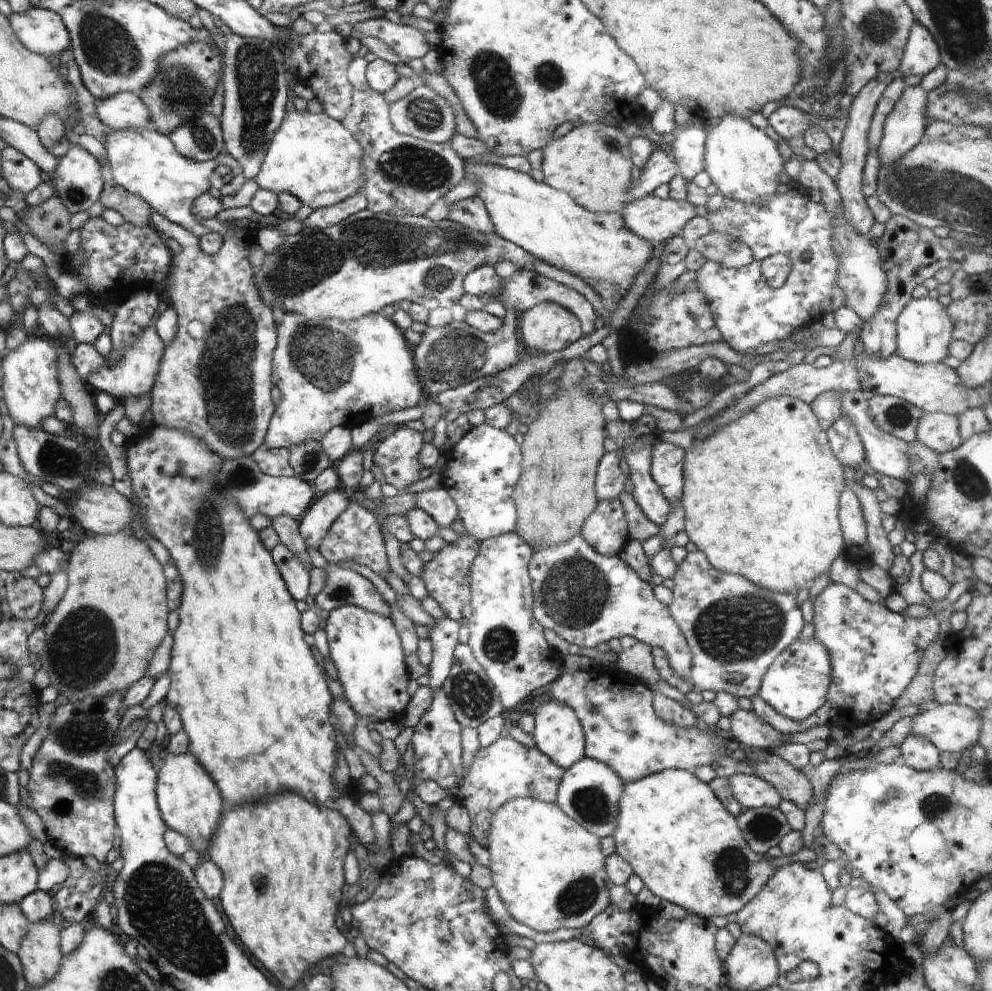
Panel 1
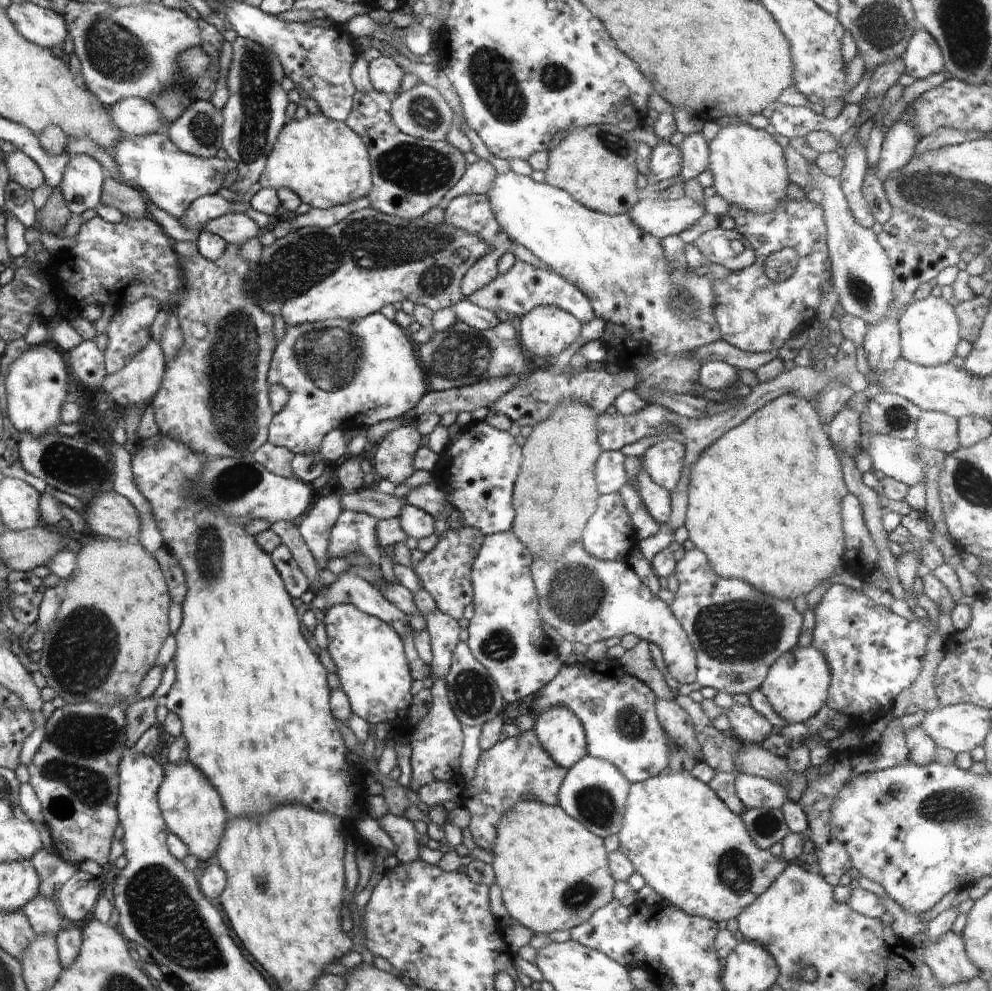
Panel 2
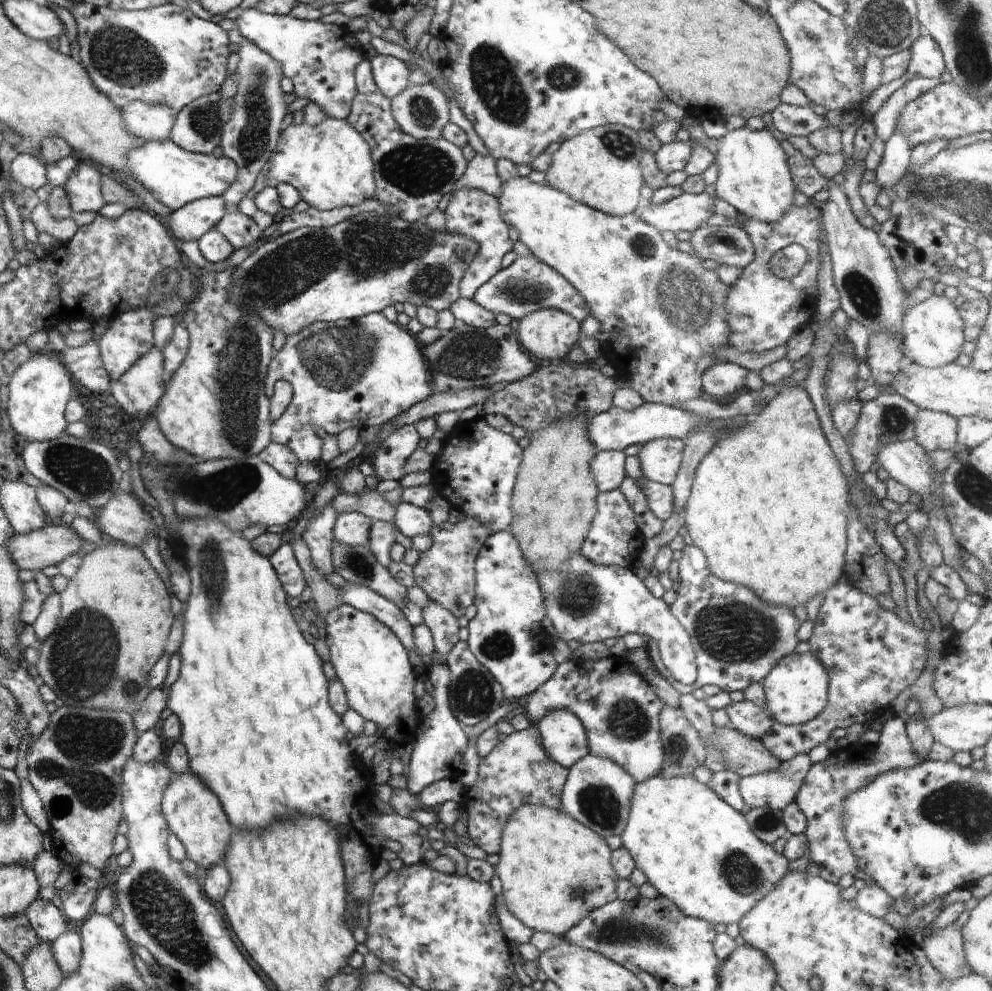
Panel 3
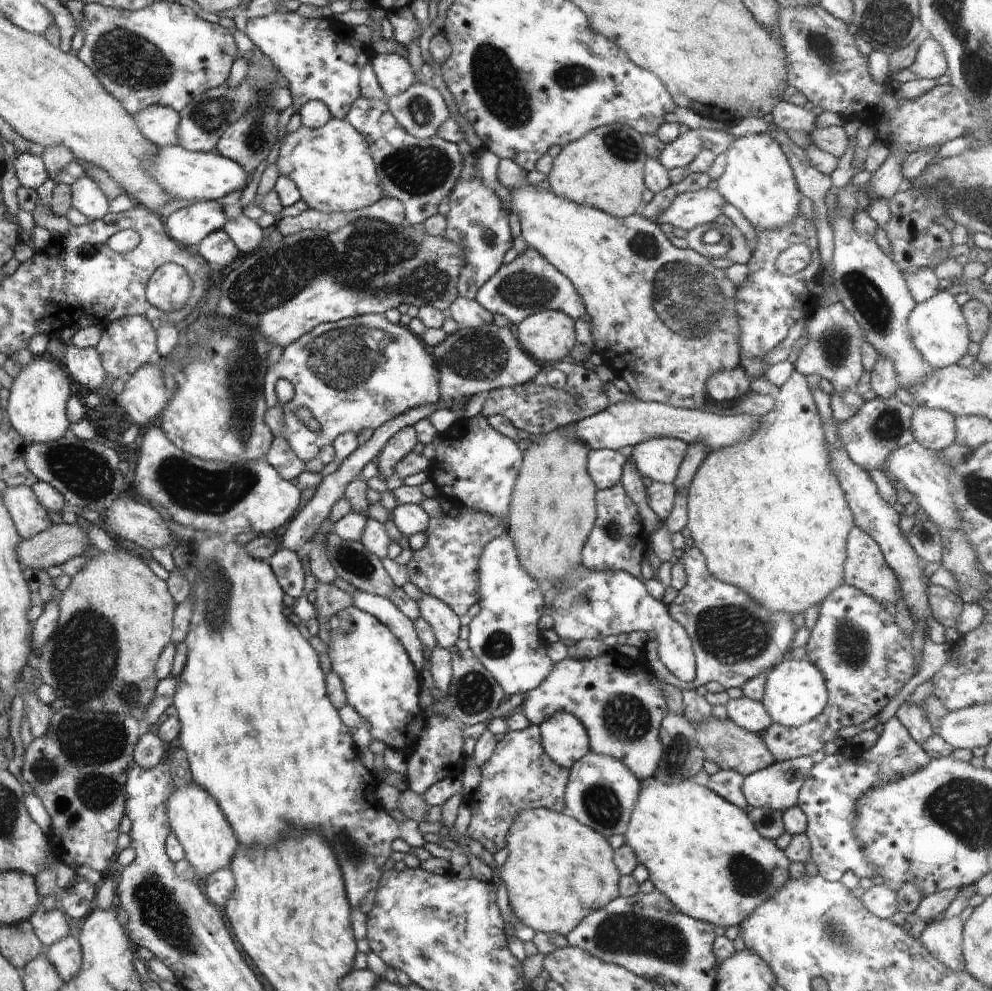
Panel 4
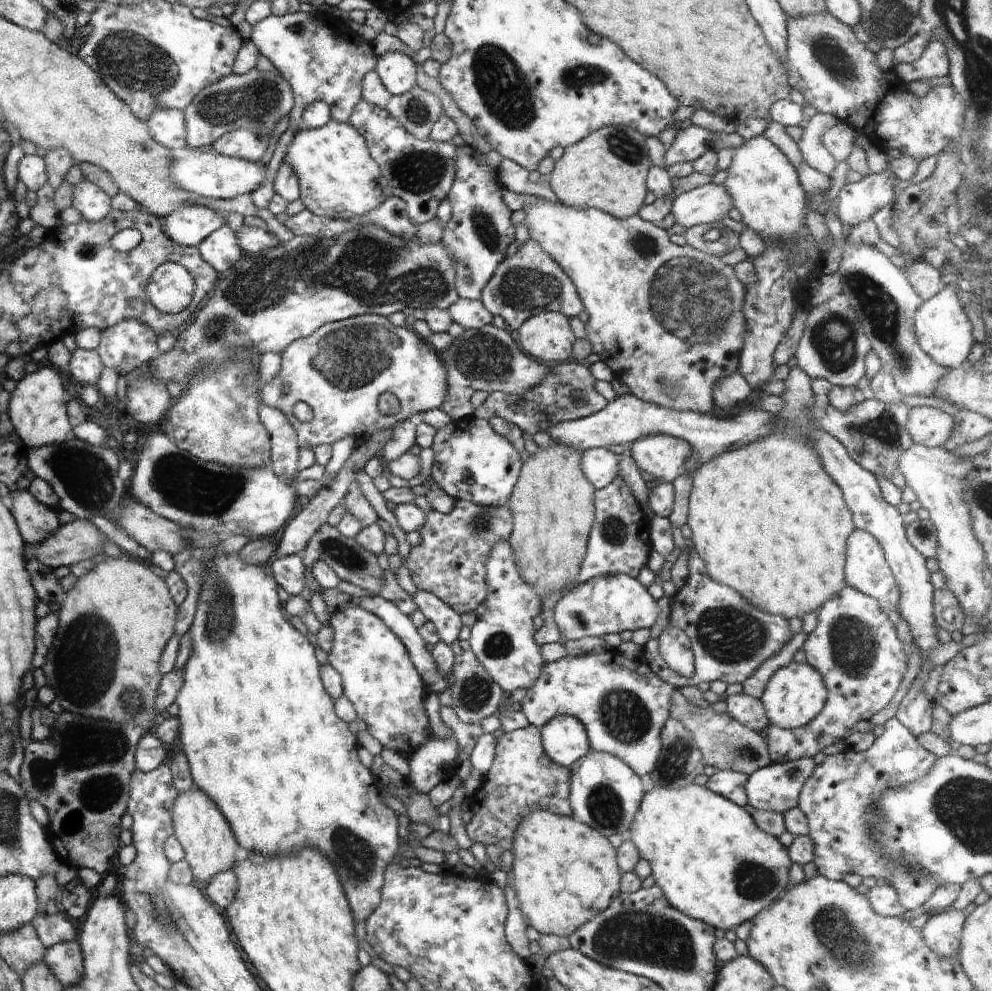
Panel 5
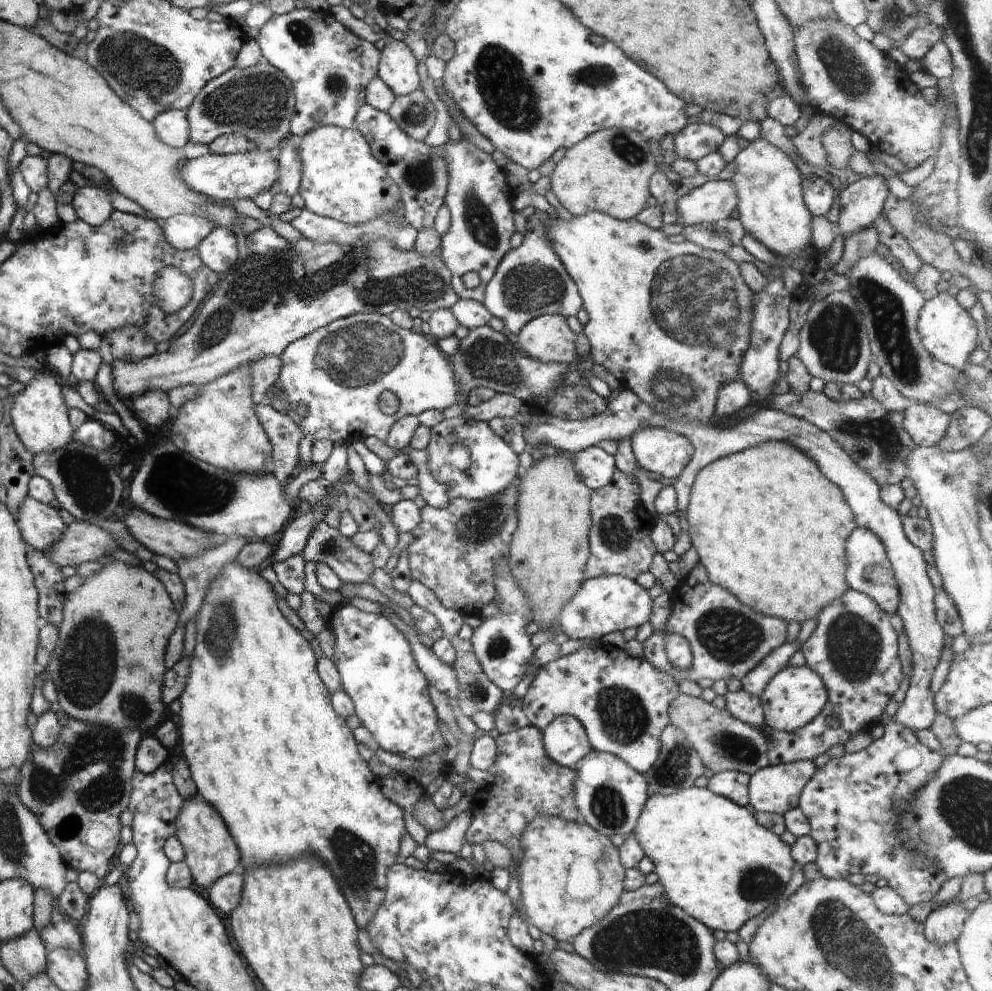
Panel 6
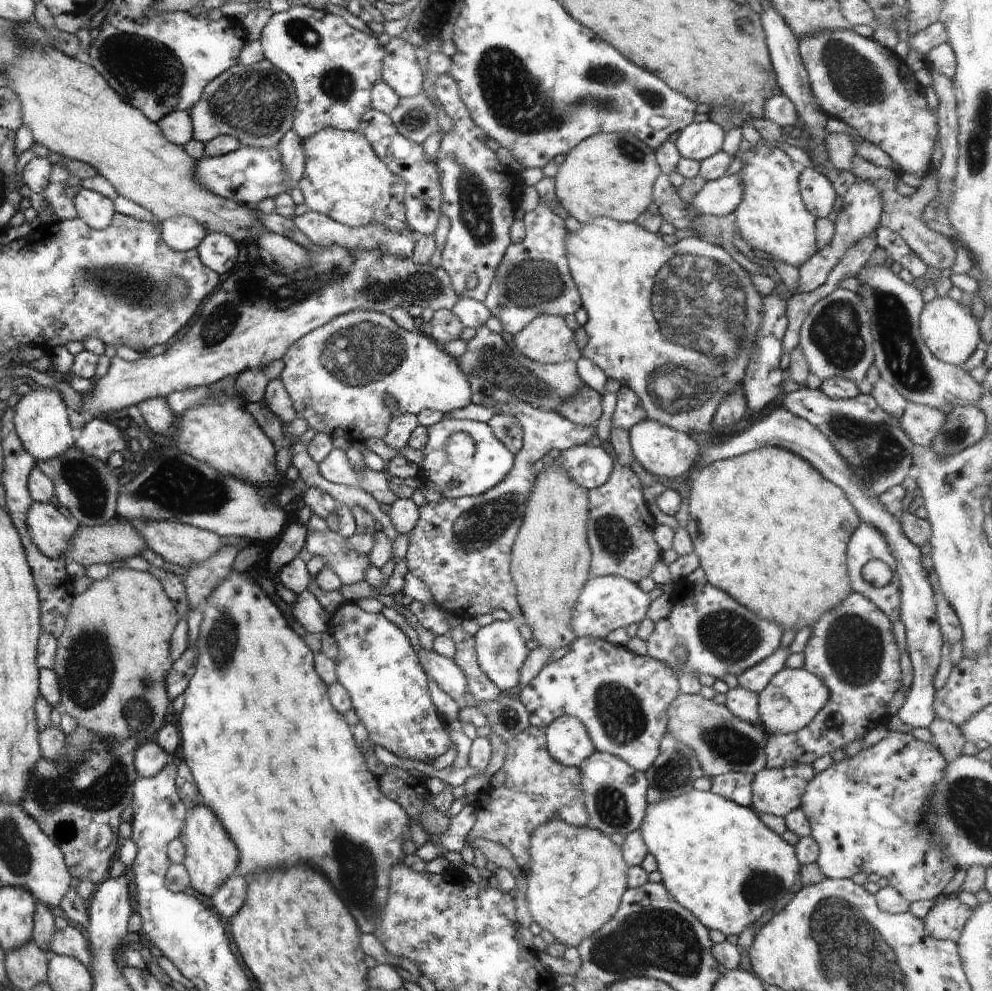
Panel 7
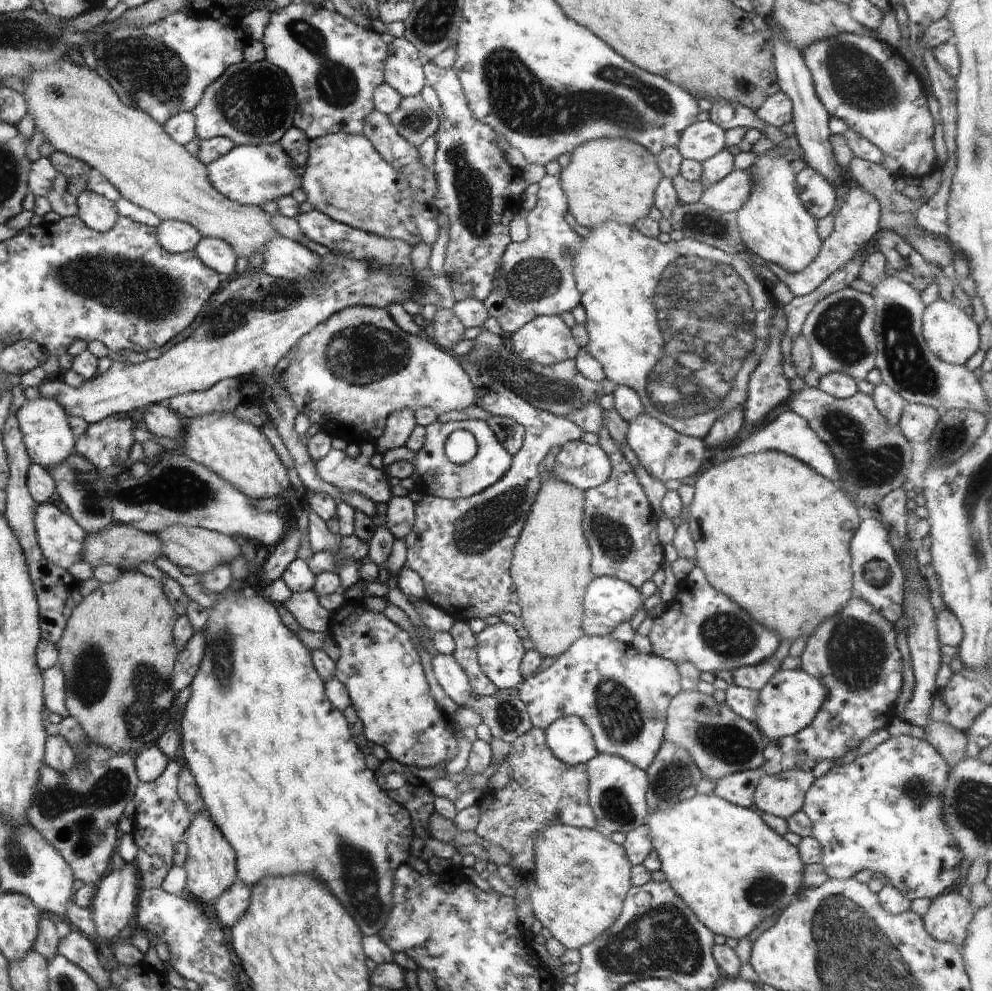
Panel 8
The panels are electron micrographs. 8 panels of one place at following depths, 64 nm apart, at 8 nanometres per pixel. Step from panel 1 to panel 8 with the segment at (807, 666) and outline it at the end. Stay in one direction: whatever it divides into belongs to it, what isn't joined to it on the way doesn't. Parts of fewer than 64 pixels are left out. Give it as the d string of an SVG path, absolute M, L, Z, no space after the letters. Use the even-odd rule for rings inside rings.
M778 668L772 678L759 690L753 722L768 741L795 735L814 720L826 695L827 690L824 685L802 669Z

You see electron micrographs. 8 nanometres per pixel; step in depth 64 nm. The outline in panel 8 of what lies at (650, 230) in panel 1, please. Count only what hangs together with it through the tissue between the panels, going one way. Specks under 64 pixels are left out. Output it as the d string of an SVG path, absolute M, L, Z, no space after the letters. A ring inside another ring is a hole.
M738 169L713 187L704 189L700 202L723 213L736 212L752 194L755 178L750 169Z

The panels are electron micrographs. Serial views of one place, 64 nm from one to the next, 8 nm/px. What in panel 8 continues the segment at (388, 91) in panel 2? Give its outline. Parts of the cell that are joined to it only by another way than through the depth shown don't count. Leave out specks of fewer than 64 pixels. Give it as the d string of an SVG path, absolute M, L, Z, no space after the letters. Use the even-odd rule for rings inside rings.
M404 37L388 44L388 56L384 65L385 82L401 97L420 95L426 80L423 74L424 61L419 50Z

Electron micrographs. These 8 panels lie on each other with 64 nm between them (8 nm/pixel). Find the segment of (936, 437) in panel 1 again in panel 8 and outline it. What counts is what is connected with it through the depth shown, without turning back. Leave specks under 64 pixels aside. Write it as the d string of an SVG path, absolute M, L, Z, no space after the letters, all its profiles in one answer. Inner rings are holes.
M906 402L899 418L899 429L911 444L926 442L939 421L939 416L935 408Z

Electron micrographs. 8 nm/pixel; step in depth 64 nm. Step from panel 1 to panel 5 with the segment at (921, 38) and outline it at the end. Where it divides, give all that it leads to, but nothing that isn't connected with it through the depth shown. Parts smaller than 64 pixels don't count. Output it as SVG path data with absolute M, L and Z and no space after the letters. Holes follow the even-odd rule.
M930 39L922 56L908 65L893 65L893 70L906 84L925 78L942 78L949 74L947 48L938 39Z

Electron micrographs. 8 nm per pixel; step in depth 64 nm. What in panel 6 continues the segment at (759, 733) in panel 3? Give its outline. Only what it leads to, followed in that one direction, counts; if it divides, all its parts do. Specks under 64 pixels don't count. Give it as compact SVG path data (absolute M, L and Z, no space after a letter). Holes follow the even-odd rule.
M743 688L738 691L728 691L725 694L728 712L753 727L766 730L765 718L761 700L756 695L746 692Z

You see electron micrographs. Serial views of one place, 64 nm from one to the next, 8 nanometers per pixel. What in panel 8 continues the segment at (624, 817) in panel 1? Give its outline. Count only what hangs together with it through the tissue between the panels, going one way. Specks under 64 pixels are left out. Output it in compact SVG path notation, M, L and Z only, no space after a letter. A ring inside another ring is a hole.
M696 793L691 799L680 801L674 805L670 805L668 808L657 809L656 812L651 813L646 825L649 828L653 850L657 852L661 860L661 870L666 875L666 881L669 882L669 885L680 896L681 900L696 913L698 920L702 924L705 924L706 928L709 928L714 934L722 934L722 936L730 936L730 938L740 940L748 936L768 916L779 915L802 892L805 864L801 861L798 847L786 841L777 832L774 832L762 820L762 817L755 808L739 807L716 795L701 795Z

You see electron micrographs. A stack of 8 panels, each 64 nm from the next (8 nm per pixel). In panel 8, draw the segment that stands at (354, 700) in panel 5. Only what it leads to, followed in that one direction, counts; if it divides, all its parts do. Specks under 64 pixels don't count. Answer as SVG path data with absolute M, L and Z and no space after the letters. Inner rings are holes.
M346 600L341 604L340 608L332 611L329 620L328 634L336 642L341 654L340 658L335 662L334 675L346 687L349 699L351 700L351 705L353 706L358 718L362 721L364 729L363 733L371 746L375 744L383 746L389 754L390 759L394 759L395 761L408 765L409 767L416 766L418 768L432 768L437 767L442 760L451 761L453 758L456 758L459 750L458 743L456 742L457 730L453 723L444 715L444 712L440 710L434 700L434 697L431 695L429 684L425 677L425 672L422 669L422 664L420 663L420 656L416 653L416 649L414 649L414 645L412 645L412 640L406 631L394 622L390 621L384 613L368 611L362 607L359 601Z

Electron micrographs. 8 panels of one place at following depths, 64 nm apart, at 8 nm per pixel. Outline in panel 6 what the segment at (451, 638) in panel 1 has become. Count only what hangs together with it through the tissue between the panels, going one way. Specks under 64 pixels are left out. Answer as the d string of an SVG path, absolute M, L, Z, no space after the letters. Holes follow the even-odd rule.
M412 579L406 593L410 595L414 603L431 612L438 619L442 630L445 632L444 637L450 640L454 635L458 634L460 627L464 624L461 613L444 608L444 605L438 600L434 592L416 579Z

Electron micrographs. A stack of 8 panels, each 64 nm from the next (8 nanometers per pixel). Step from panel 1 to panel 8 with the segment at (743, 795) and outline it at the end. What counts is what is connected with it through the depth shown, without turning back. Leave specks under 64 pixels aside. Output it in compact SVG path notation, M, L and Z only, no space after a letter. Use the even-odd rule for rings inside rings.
M787 770L775 775L763 773L754 791L755 809L788 820L803 808L805 794L814 781L815 777L810 771Z

